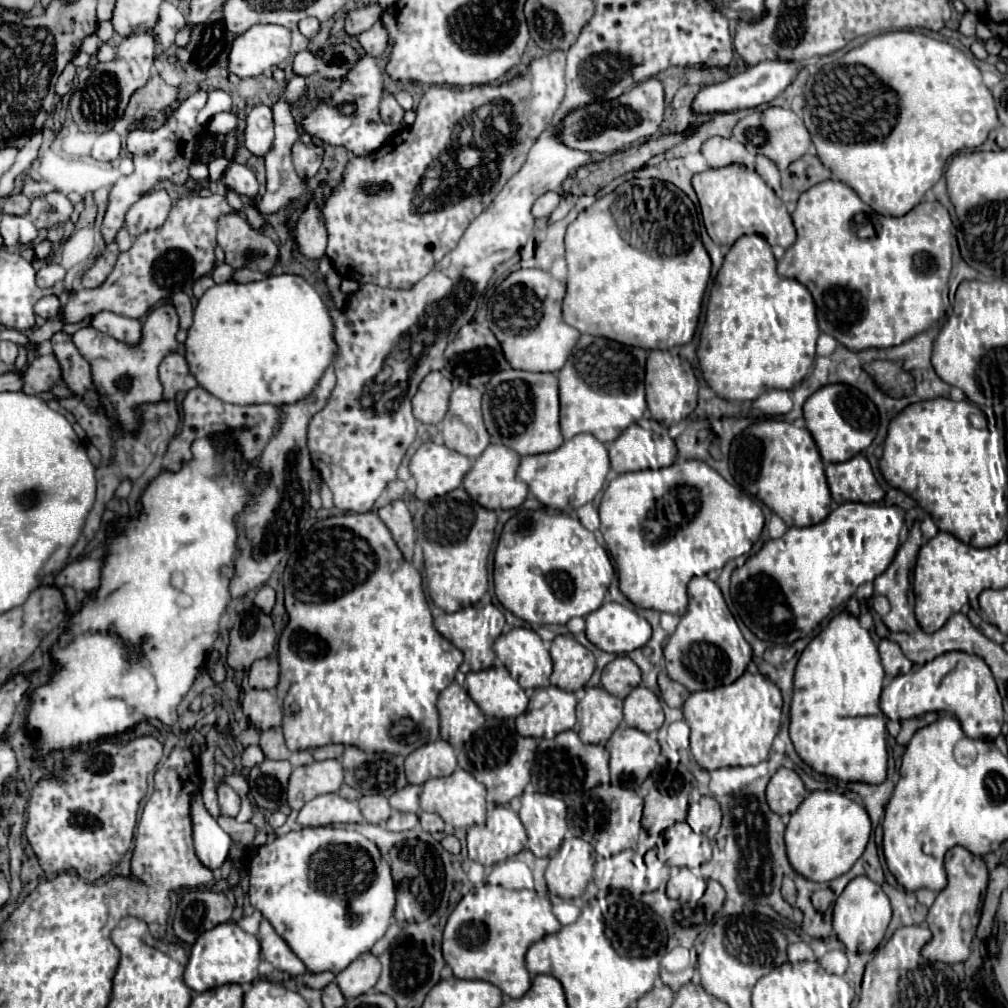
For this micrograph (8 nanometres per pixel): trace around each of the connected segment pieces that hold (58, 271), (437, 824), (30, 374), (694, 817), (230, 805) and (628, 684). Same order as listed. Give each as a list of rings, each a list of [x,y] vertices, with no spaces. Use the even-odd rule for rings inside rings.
[[[48,262],[48,264],[44,264],[44,266],[38,270],[36,282],[38,282],[40,288],[48,288],[48,286],[54,286],[56,282],[62,282],[62,280],[64,280],[64,274],[66,274],[66,270],[64,270],[60,264]]]
[[[422,812],[420,814],[420,824],[426,832],[434,834],[434,832],[442,832],[444,830],[444,822],[438,814],[428,814],[428,812]]]
[[[52,354],[36,356],[20,374],[20,378],[24,382],[24,394],[42,394],[50,390],[54,382],[60,382],[60,366]]]
[[[702,796],[700,800],[692,802],[688,808],[686,822],[690,824],[690,828],[696,834],[704,834],[708,838],[714,838],[716,832],[720,830],[720,820],[722,820],[720,804],[710,796]]]
[[[228,784],[218,786],[218,802],[224,816],[236,816],[240,812],[240,796]]]
[[[618,656],[602,670],[602,686],[620,700],[624,700],[626,694],[634,690],[634,686],[640,686],[640,682],[640,668],[628,656]]]

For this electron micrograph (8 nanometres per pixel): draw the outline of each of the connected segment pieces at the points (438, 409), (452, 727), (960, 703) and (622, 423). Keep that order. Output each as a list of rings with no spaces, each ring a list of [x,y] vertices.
[[[430,372],[412,398],[412,410],[422,424],[440,424],[450,398],[450,380],[442,372]]]
[[[452,682],[438,696],[436,706],[440,714],[440,736],[454,748],[462,748],[464,742],[484,724],[482,710],[458,682]]]
[[[966,652],[942,654],[924,666],[914,665],[908,674],[895,677],[882,690],[880,709],[890,720],[896,716],[898,720],[908,720],[926,712],[948,712],[960,720],[968,738],[982,740],[994,740],[1000,734],[1004,718],[1002,698],[988,664],[980,656]]]
[[[590,334],[580,336],[566,366],[558,372],[560,380],[560,428],[564,440],[580,432],[594,434],[600,442],[612,442],[632,422],[646,412],[644,370],[646,350],[624,346],[608,338]]]

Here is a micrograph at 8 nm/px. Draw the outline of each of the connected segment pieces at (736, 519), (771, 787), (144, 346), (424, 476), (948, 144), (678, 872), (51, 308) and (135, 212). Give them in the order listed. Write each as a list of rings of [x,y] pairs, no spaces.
[[[702,460],[674,462],[672,466],[660,468],[658,472],[638,470],[622,474],[612,470],[610,462],[606,482],[600,491],[605,488],[606,492],[600,504],[600,532],[616,562],[620,590],[638,608],[668,612],[660,618],[660,626],[666,630],[666,634],[672,634],[678,626],[680,616],[686,614],[686,586],[690,578],[704,576],[706,572],[716,568],[724,568],[728,560],[750,552],[752,544],[760,538],[760,532],[765,525],[764,515],[757,500],[744,494],[737,486],[726,482],[714,468],[710,468]]]
[[[778,768],[778,772],[770,778],[766,788],[768,806],[780,816],[792,814],[806,796],[808,796],[808,790],[804,788],[800,776],[788,768]]]
[[[160,304],[152,308],[152,312],[146,316],[146,322],[142,324],[142,342],[138,342],[138,346],[126,346],[126,342],[118,342],[116,338],[110,338],[108,334],[98,332],[90,326],[80,328],[72,336],[72,342],[78,348],[78,352],[92,366],[94,386],[102,398],[102,404],[108,410],[108,416],[120,422],[124,428],[134,430],[140,424],[140,414],[136,406],[144,402],[158,402],[162,398],[158,366],[164,360],[164,356],[176,350],[178,346],[176,332],[178,332],[176,308],[172,304]]]
[[[426,442],[410,460],[410,472],[416,480],[416,498],[430,500],[434,496],[448,494],[462,486],[472,460],[450,450],[444,444]]]
[[[898,30],[898,32],[888,32],[888,34],[880,34],[880,36],[870,38],[860,48],[850,50],[848,54],[844,54],[842,58],[830,62],[830,64],[824,64],[820,68],[820,72],[816,72],[816,76],[810,80],[810,84],[806,88],[804,124],[810,130],[812,142],[814,142],[816,150],[818,150],[818,158],[822,160],[822,164],[840,182],[848,184],[862,198],[862,202],[866,202],[874,212],[878,212],[882,216],[904,216],[940,180],[940,176],[944,172],[944,166],[946,166],[946,160],[952,154],[956,154],[962,148],[978,148],[978,146],[982,146],[986,142],[990,130],[994,130],[998,126],[998,114],[996,114],[992,92],[984,86],[980,70],[976,68],[976,64],[960,48],[956,48],[956,46],[952,46],[948,42],[942,42],[942,40],[928,38],[926,34],[920,34],[920,32]]]
[[[674,868],[668,880],[666,894],[680,902],[698,902],[706,890],[706,882],[694,876],[688,868]]]
[[[44,296],[34,304],[34,314],[40,318],[54,318],[60,310],[60,300],[56,296]]]
[[[152,190],[144,194],[126,214],[126,228],[136,238],[142,232],[148,232],[150,228],[158,228],[168,218],[168,212],[172,208],[170,196],[166,190]]]

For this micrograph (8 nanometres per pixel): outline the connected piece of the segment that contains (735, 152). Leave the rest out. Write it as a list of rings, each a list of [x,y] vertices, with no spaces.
[[[714,136],[704,142],[702,154],[706,156],[710,168],[724,168],[730,164],[744,164],[748,152],[736,138]]]

